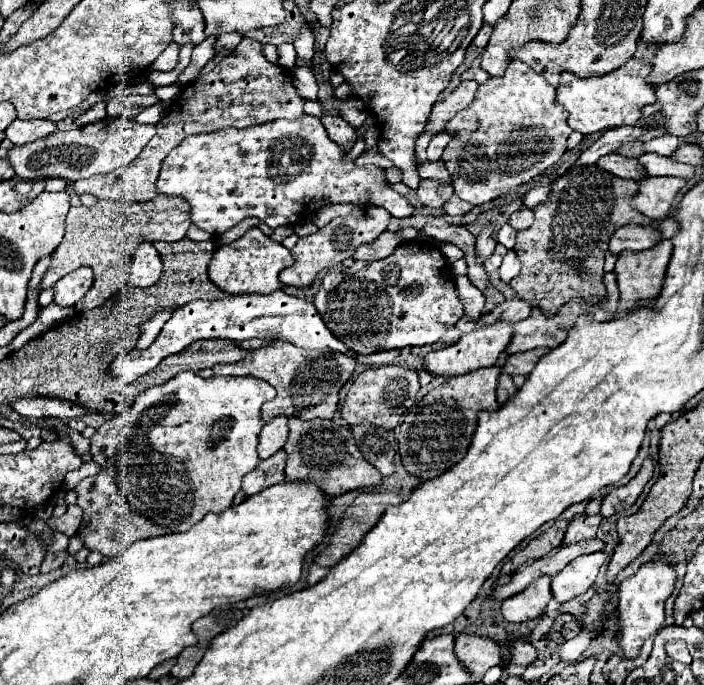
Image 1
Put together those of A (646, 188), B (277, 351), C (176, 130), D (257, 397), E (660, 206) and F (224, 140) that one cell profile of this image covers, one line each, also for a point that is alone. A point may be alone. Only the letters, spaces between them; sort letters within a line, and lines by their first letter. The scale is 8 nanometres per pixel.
A E
B
C
D
F

